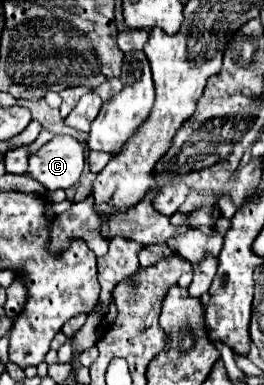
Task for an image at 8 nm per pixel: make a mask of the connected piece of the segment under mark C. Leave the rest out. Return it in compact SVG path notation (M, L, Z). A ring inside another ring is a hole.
M55 136L47 144L43 144L37 152L29 154L27 174L37 180L47 190L67 190L73 186L83 172L83 146L71 136Z

